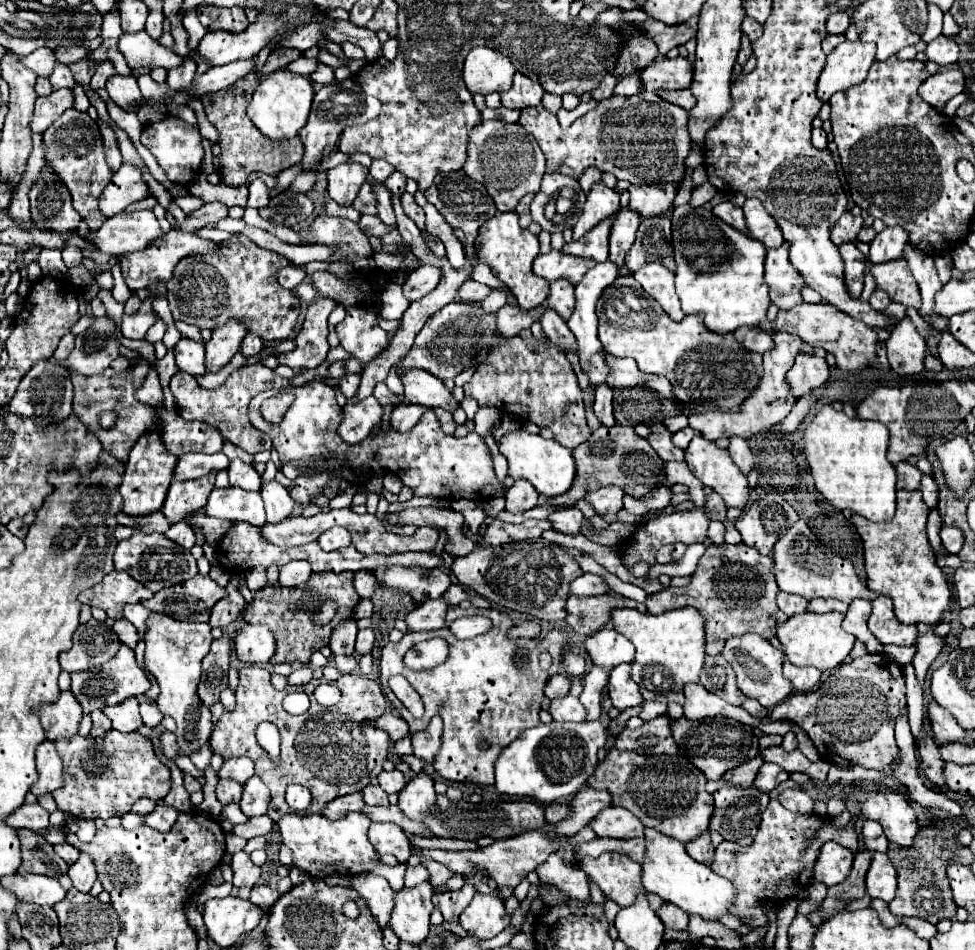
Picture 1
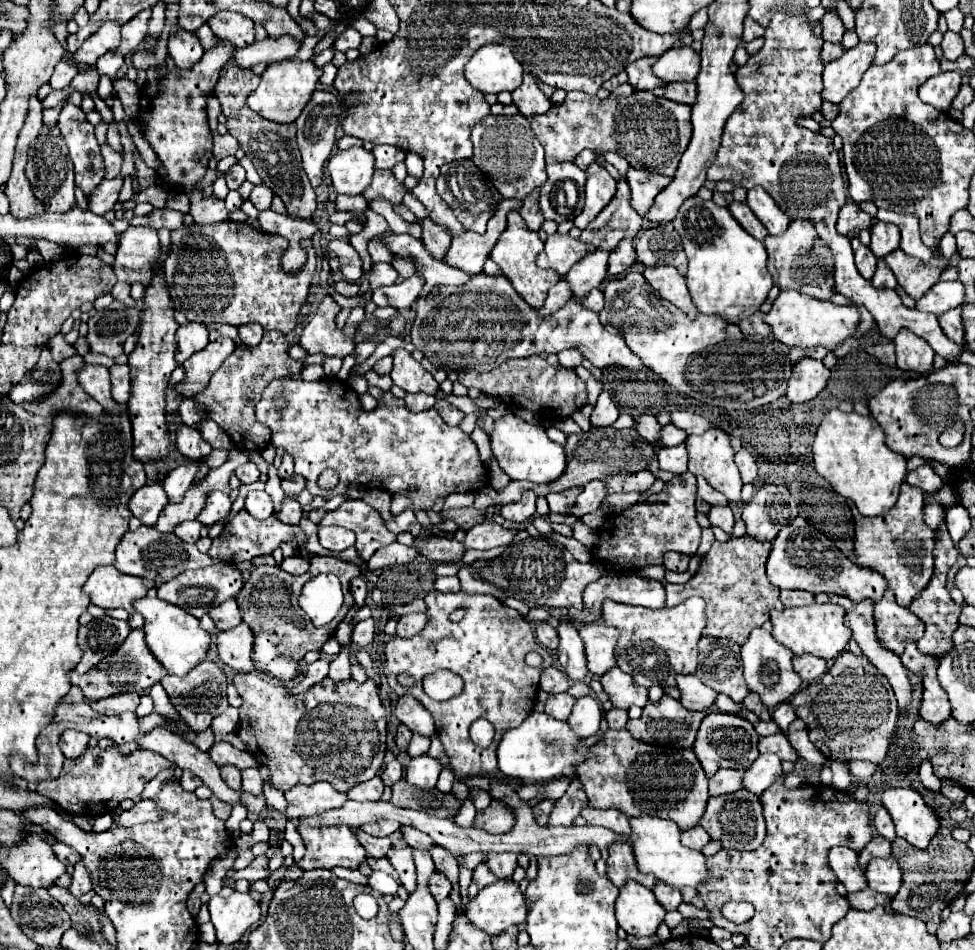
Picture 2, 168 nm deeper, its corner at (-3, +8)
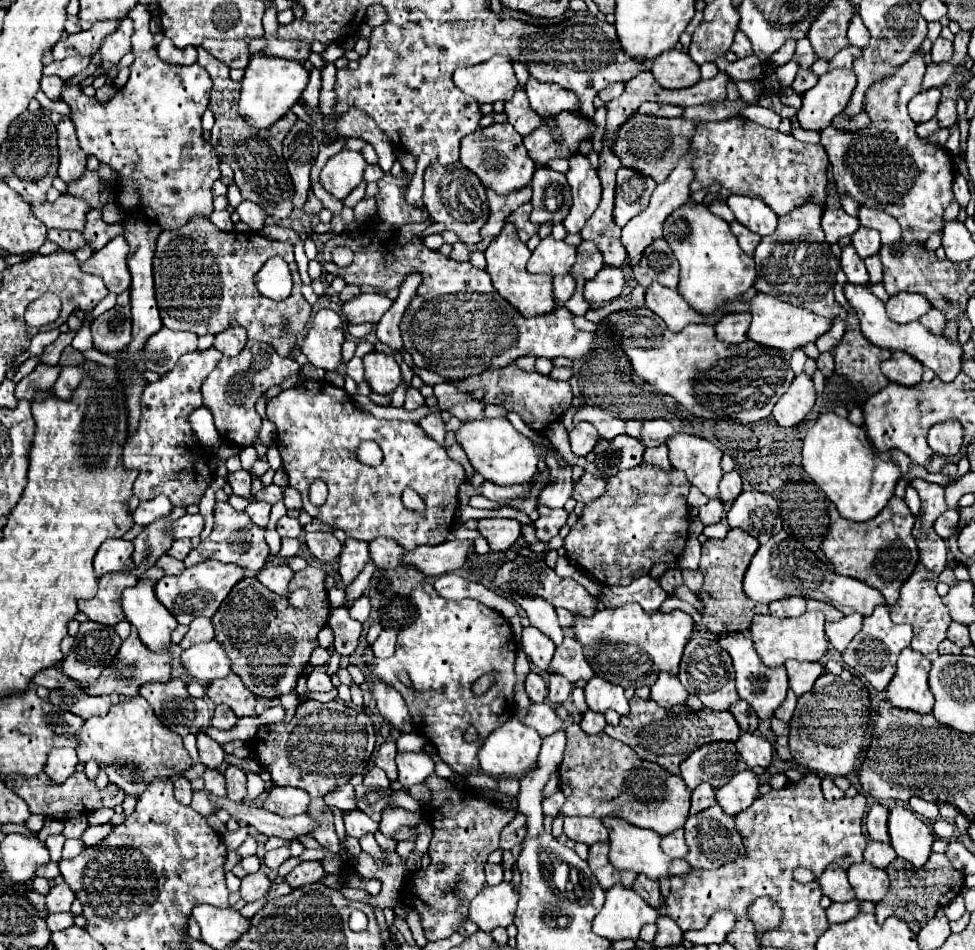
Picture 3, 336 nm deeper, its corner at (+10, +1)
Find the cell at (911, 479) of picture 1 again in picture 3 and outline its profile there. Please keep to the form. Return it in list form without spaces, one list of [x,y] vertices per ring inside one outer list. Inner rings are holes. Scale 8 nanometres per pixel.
[[[913,479],[909,483],[921,497],[921,513],[917,515],[915,521],[915,529],[913,529],[913,537],[917,541],[919,547],[919,563],[913,571],[913,575],[903,583],[901,595],[897,599],[897,603],[889,609],[891,611],[891,619],[893,621],[901,621],[901,623],[909,623],[913,627],[913,641],[911,647],[919,653],[923,653],[929,661],[935,661],[939,657],[937,653],[937,645],[947,637],[947,627],[951,623],[951,617],[947,613],[947,607],[943,605],[939,593],[935,591],[937,585],[937,577],[939,573],[947,567],[947,545],[945,541],[931,529],[935,519],[947,509],[945,507],[945,499],[943,499],[943,487],[923,481],[923,479]]]

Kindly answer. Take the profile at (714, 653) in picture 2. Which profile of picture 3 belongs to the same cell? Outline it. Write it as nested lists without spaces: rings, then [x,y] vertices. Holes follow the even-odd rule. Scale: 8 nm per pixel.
[[[699,635],[691,637],[691,641],[685,645],[685,653],[677,677],[691,695],[695,695],[705,707],[713,711],[727,711],[739,699],[735,691],[735,671],[731,657],[723,647],[717,645],[717,641],[703,639]]]

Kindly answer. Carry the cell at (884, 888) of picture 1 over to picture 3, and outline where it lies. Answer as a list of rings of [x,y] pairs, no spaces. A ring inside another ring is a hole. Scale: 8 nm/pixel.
[[[857,863],[847,869],[847,877],[851,887],[855,889],[857,899],[879,903],[887,889],[889,889],[889,877],[883,869],[877,869],[869,863]]]

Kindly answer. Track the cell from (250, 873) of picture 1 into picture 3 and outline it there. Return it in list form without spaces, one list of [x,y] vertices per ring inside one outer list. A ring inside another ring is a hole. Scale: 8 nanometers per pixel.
[[[263,871],[249,873],[241,879],[241,897],[245,901],[257,901],[267,893],[269,887],[271,887],[271,881]]]

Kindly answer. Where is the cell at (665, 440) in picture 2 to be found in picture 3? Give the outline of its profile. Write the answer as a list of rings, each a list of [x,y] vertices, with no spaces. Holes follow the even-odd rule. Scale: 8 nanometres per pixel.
[[[619,435],[611,441],[601,441],[595,447],[595,465],[609,475],[617,475],[623,469],[631,469],[643,463],[645,445],[637,437]]]

